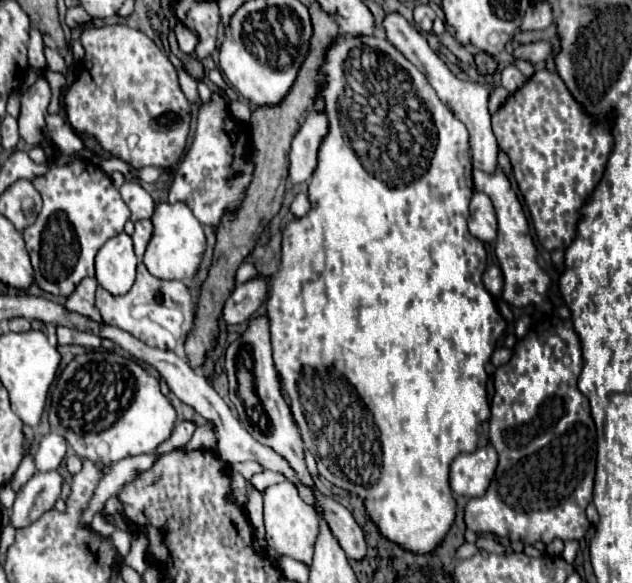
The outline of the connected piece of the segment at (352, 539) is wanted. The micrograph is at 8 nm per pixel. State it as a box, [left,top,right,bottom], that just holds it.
[295,482,367,560]

